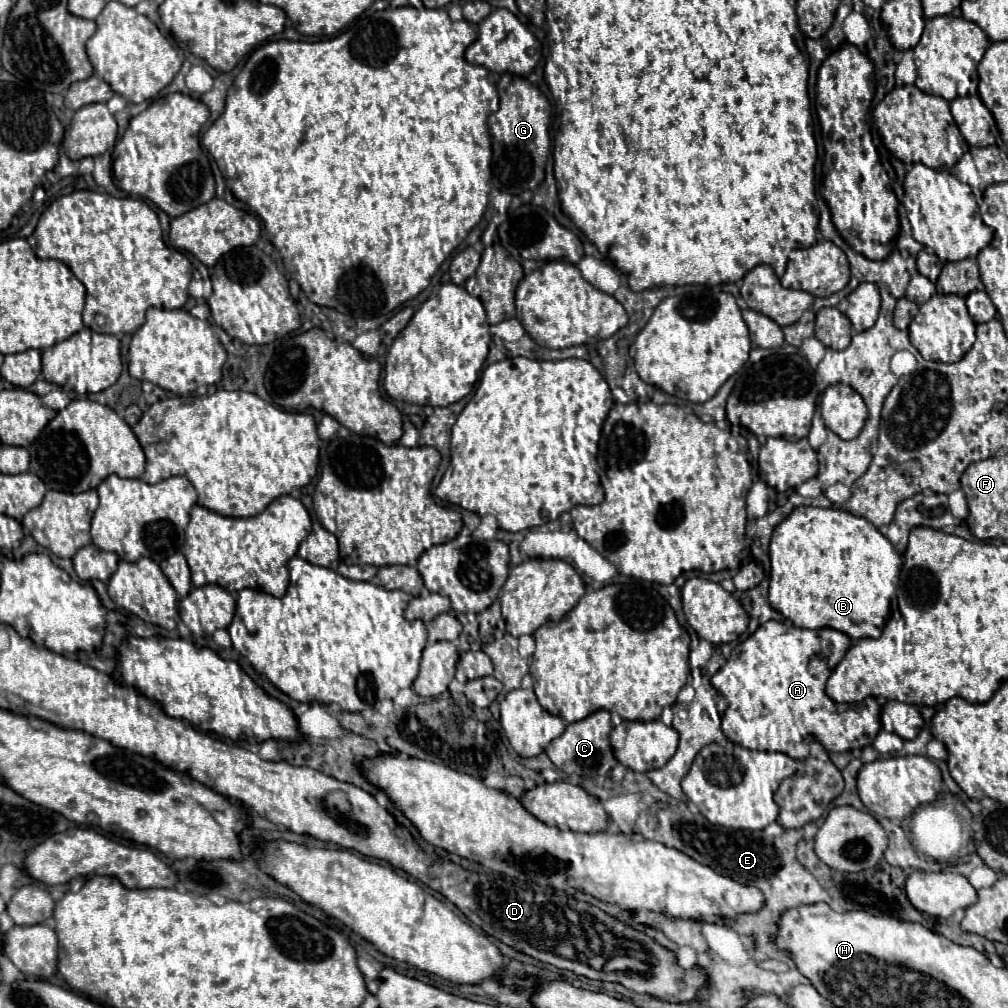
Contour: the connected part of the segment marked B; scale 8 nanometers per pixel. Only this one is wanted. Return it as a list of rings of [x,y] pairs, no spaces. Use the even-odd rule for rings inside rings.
[[[797,507],[791,515],[781,521],[771,537],[769,545],[771,559],[771,587],[769,603],[783,617],[791,619],[795,627],[823,629],[831,627],[843,631],[851,639],[879,637],[891,611],[891,597],[899,583],[899,571],[903,557],[895,551],[887,537],[867,521],[865,517],[851,515],[845,509],[823,509],[823,507]]]

